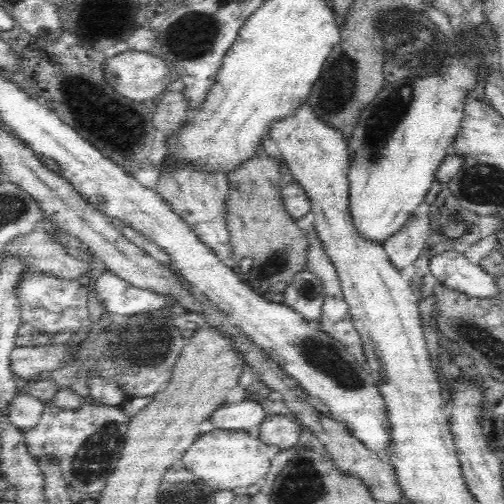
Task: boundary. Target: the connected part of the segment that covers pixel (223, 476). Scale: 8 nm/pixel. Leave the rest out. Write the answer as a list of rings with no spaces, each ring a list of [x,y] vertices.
[[[214,429],[203,433],[184,453],[180,463],[186,470],[196,474],[212,490],[234,490],[248,488],[256,484],[271,467],[271,460],[266,455],[268,445],[264,444],[255,433],[240,430]]]

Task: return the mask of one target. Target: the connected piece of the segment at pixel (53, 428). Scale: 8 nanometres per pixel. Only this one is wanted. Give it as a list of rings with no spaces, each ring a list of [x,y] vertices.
[[[36,379],[22,384],[21,390],[38,397],[45,404],[39,421],[31,428],[34,432],[24,431],[21,434],[32,457],[52,455],[62,470],[63,478],[71,486],[70,492],[77,502],[83,498],[97,500],[119,461],[131,418],[124,415],[120,405],[102,405],[91,400],[74,410],[56,407],[52,398],[59,389],[50,381]]]

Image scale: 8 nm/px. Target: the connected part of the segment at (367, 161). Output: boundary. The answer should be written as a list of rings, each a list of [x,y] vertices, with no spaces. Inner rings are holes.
[[[476,50],[460,55],[459,59],[452,57],[449,51],[434,72],[386,83],[382,90],[376,93],[374,100],[371,100],[372,104],[368,103],[368,106],[359,112],[356,128],[347,138],[351,220],[362,238],[384,242],[384,252],[398,270],[412,266],[426,244],[429,216],[418,221],[414,219],[413,212],[424,200],[430,184],[435,180],[439,164],[451,150],[451,144],[463,120],[467,94],[478,80],[480,62],[482,59]]]

